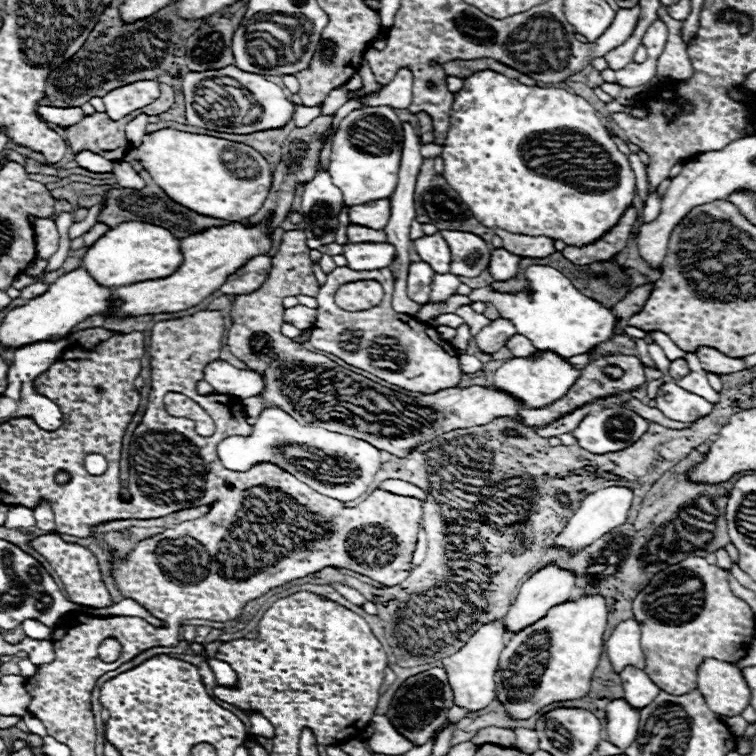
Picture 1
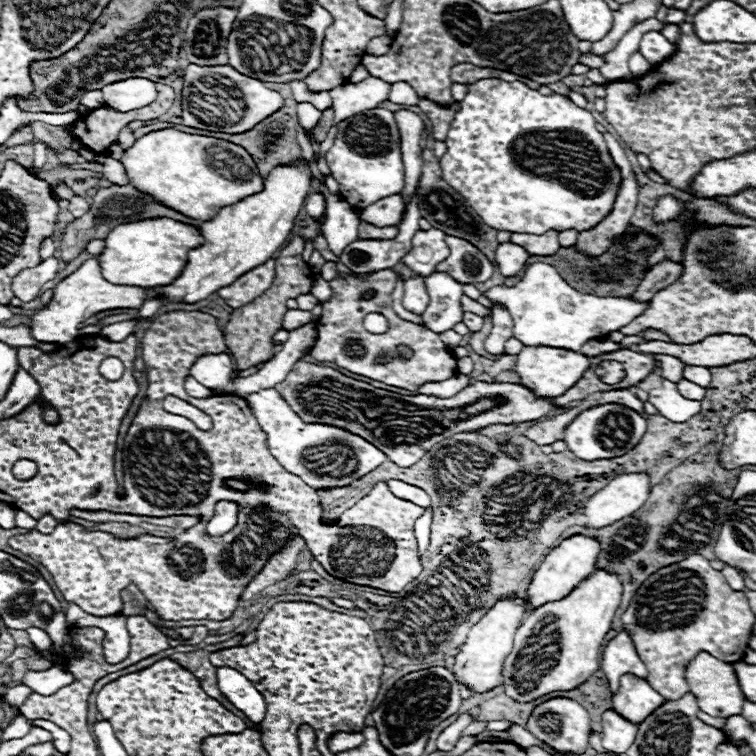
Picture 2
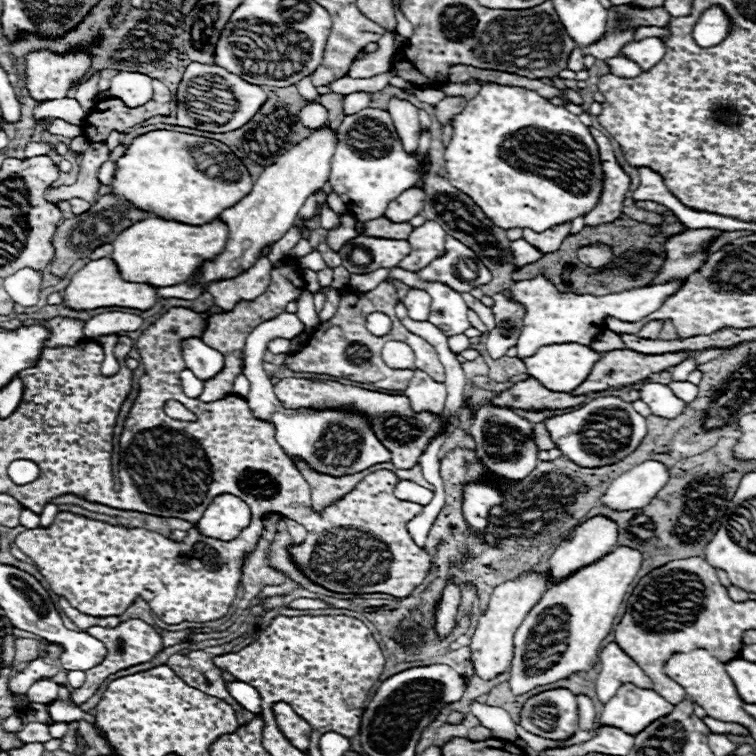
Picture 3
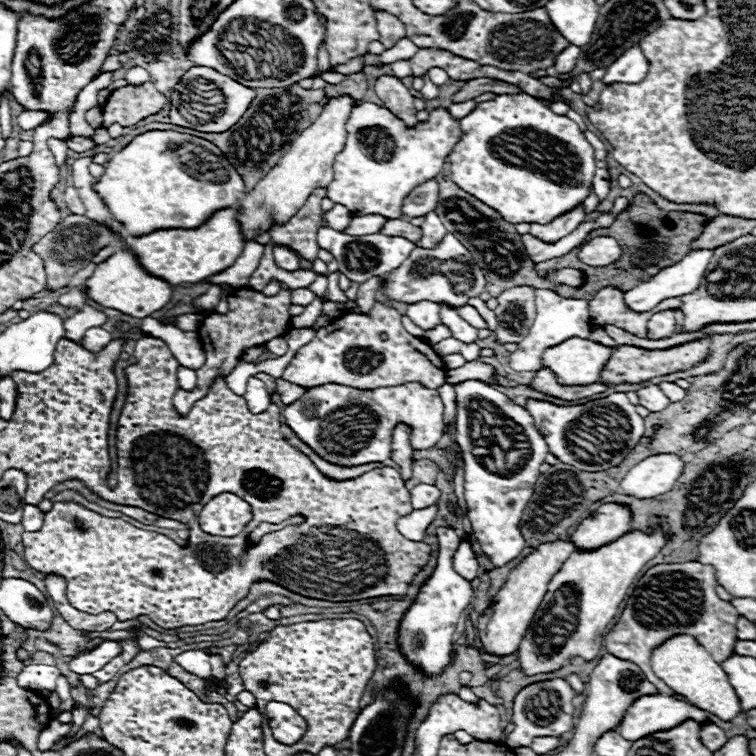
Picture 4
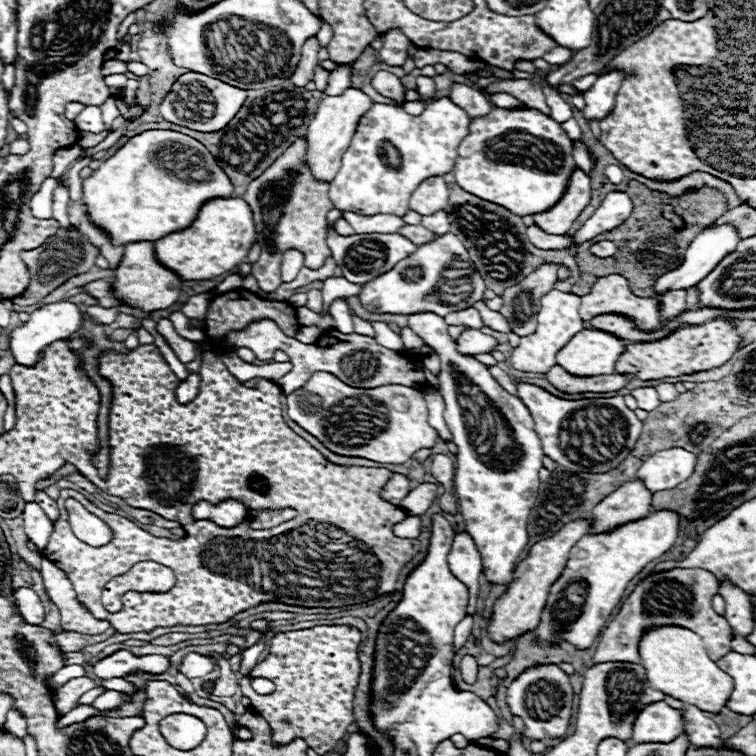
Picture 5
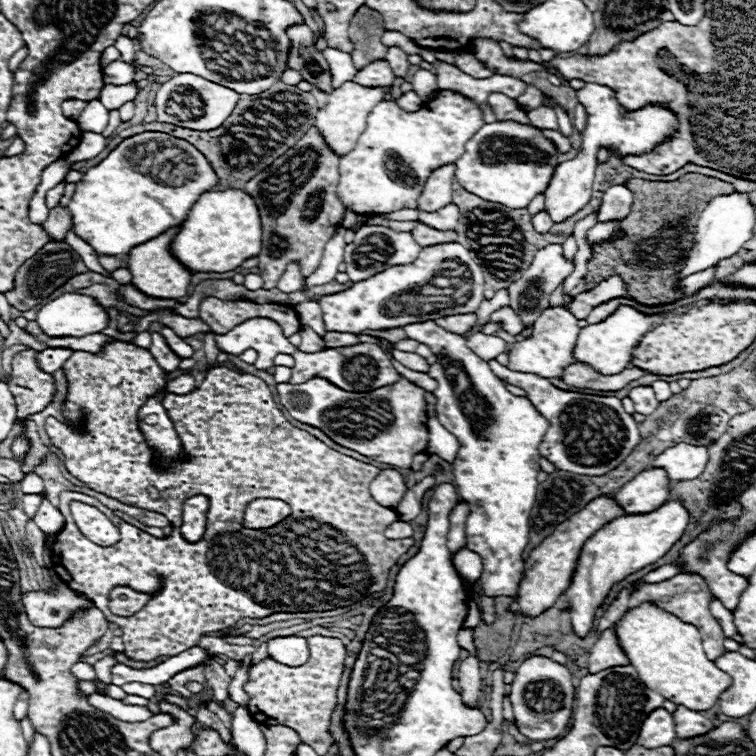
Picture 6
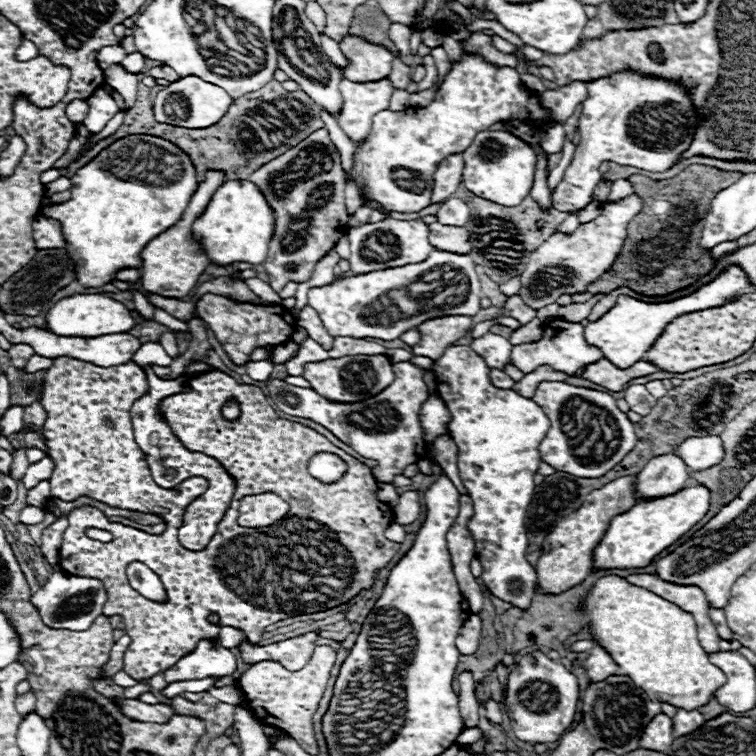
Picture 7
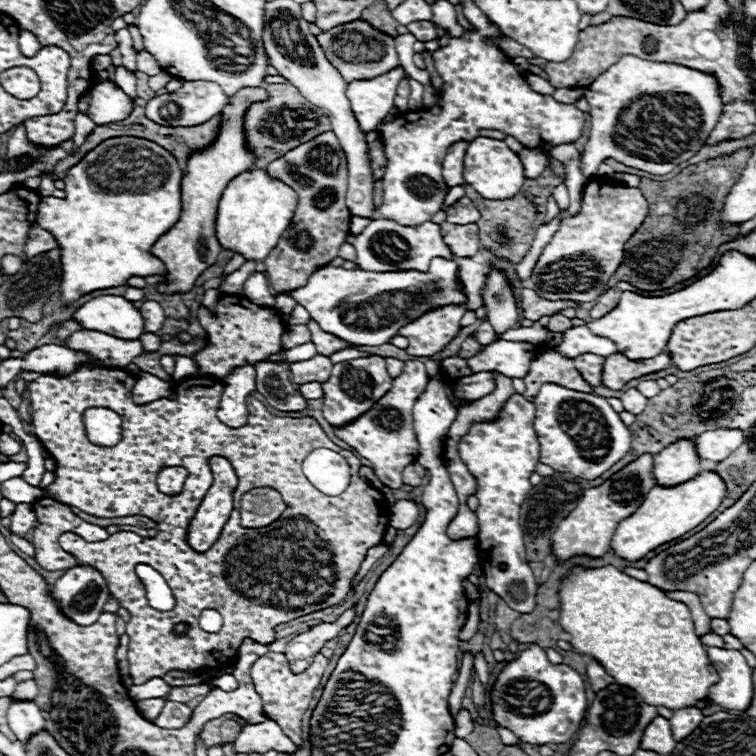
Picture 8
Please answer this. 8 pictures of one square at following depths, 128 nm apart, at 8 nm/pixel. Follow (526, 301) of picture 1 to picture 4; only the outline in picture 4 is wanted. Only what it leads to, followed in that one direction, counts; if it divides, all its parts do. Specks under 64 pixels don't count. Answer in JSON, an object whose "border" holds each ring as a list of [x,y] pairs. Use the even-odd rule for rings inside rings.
{"border":[[[692,250],[678,264],[660,270],[660,274],[642,282],[624,294],[626,304],[636,312],[646,312],[658,302],[674,296],[684,296],[700,286],[700,278],[712,258],[714,250]],[[540,288],[536,290],[536,320],[528,332],[528,336],[518,344],[518,350],[510,354],[510,368],[516,372],[536,372],[542,368],[542,354],[546,348],[552,348],[568,338],[588,338],[592,324],[588,314],[588,302],[580,298],[564,298],[558,296],[554,290]]]}

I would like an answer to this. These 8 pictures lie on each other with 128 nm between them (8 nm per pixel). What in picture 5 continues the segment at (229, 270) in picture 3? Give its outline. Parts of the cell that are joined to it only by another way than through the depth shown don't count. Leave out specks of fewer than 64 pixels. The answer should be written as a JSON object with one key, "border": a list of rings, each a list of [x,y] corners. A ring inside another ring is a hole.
{"border":[[[346,88],[340,96],[324,96],[324,100],[316,110],[314,120],[308,124],[308,130],[306,130],[306,140],[308,140],[306,162],[318,180],[332,182],[332,178],[340,170],[340,158],[350,146],[360,118],[370,110],[372,104],[374,102],[370,100],[370,96],[358,88]]]}

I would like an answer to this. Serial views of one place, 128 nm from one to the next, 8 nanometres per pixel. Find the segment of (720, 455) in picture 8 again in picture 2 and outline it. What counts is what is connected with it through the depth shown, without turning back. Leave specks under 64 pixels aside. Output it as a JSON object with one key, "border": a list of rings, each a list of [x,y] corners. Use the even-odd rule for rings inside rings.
{"border":[[[646,472],[616,476],[586,502],[586,524],[600,528],[634,514],[644,506],[650,490],[650,476]]]}

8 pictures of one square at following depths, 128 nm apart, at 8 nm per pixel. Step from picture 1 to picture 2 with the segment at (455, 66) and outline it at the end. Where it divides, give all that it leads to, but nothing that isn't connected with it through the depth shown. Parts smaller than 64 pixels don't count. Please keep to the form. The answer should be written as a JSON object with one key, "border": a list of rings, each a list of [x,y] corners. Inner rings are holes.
{"border":[[[466,62],[464,64],[456,64],[452,68],[450,78],[452,78],[452,82],[458,82],[458,84],[472,84],[472,82],[478,82],[480,78],[500,78],[508,82],[520,81],[535,90],[539,90],[541,87],[541,84],[524,76],[516,76],[514,73],[496,70],[496,68],[480,68],[480,66],[466,64]]]}

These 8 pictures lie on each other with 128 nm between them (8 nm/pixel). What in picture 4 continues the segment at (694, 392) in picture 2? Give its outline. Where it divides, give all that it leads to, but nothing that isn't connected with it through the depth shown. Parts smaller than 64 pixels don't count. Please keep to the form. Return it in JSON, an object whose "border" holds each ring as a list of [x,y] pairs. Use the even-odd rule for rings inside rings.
{"border":[[[662,382],[662,384],[660,384],[660,390],[670,398],[670,402],[676,402],[676,400],[680,400],[680,398],[686,396],[686,390],[680,388],[680,386],[674,384],[674,382]]]}

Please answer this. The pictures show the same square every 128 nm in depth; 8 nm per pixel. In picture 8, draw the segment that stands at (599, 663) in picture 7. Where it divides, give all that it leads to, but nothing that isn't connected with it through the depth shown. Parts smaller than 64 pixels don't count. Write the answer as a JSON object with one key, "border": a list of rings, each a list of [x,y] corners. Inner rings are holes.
{"border":[[[594,660],[586,666],[586,674],[588,674],[588,682],[594,692],[600,692],[604,686],[610,686],[614,682],[614,678],[610,674],[606,674],[606,670]]]}

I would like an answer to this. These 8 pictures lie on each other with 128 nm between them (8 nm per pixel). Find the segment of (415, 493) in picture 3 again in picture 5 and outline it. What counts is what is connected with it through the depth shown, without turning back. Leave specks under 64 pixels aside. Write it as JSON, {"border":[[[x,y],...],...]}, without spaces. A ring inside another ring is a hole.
{"border":[[[422,482],[422,484],[418,484],[416,488],[412,488],[408,492],[408,496],[400,502],[400,508],[408,516],[420,516],[420,514],[424,514],[430,508],[434,496],[436,496],[436,484]]]}

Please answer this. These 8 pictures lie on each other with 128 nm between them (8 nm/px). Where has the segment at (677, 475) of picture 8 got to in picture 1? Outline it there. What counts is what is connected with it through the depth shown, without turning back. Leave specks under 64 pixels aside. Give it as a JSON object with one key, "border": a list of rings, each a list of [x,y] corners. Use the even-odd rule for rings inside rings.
{"border":[[[546,564],[544,568],[540,568],[536,574],[532,574],[518,590],[518,596],[516,596],[516,602],[510,606],[508,614],[504,616],[504,622],[506,622],[506,628],[510,634],[522,630],[524,626],[530,626],[532,622],[540,620],[552,606],[560,604],[560,602],[566,602],[572,598],[574,594],[574,586],[576,586],[576,574],[570,572],[570,570],[564,570],[560,568],[558,564]]]}

